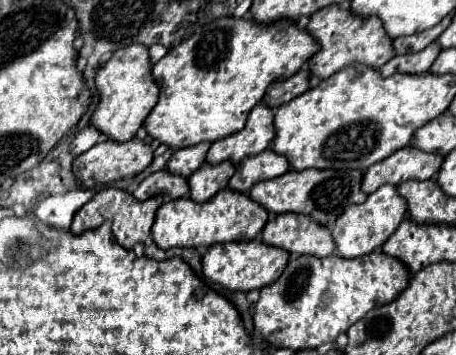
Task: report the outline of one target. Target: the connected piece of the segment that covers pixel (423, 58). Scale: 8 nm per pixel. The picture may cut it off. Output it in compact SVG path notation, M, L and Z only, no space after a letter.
M431 43L423 51L417 51L415 55L395 55L387 65L381 67L383 77L391 77L395 73L409 73L409 75L421 75L427 73L427 69L433 65L433 61L439 55L439 45Z

